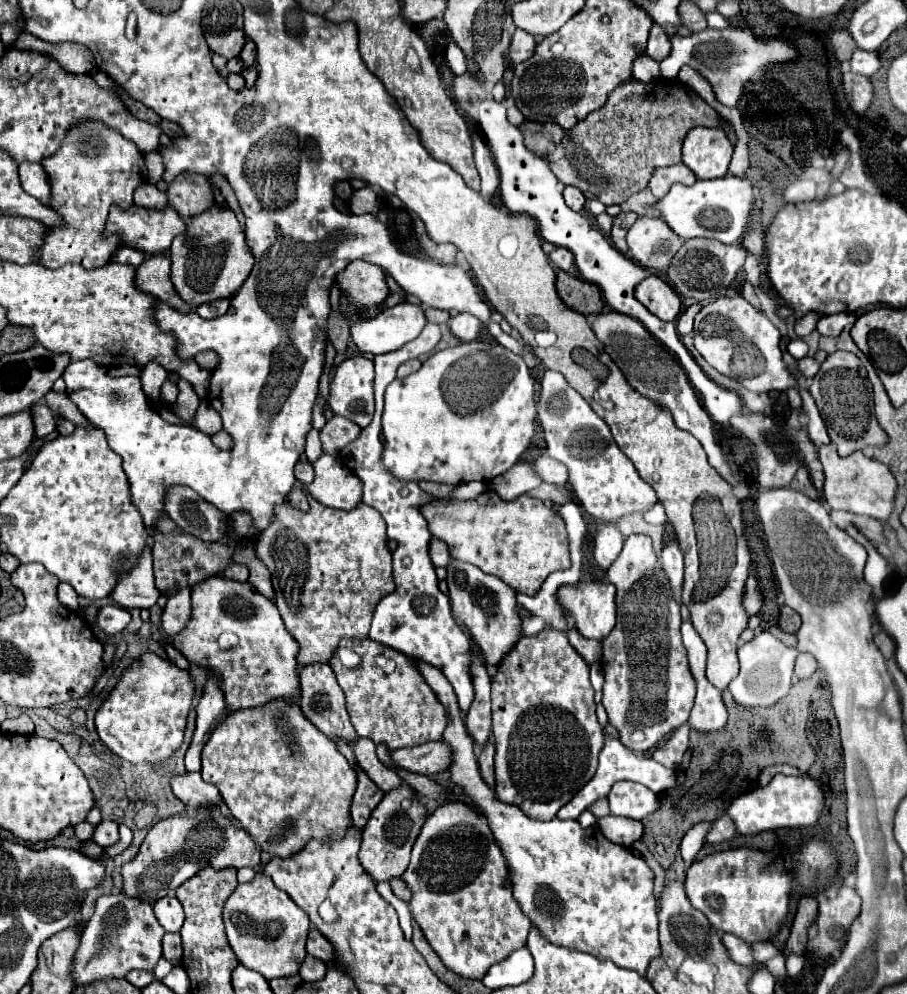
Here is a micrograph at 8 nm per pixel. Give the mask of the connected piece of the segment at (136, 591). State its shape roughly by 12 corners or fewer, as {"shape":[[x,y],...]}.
{"shape":[[144,549],[119,574],[111,598],[125,608],[151,608],[161,594]]}

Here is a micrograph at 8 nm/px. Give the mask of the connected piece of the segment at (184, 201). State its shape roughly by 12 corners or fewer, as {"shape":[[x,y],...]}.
{"shape":[[181,172],[167,188],[169,206],[189,220],[213,202],[203,174]]}

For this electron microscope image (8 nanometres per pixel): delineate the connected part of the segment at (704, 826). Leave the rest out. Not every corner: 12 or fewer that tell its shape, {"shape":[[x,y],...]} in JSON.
{"shape":[[701,822],[681,840],[681,856],[691,864],[705,844],[709,822]]}

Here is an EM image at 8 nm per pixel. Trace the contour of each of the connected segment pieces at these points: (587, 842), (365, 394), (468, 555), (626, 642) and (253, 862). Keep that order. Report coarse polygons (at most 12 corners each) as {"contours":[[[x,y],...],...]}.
{"contours":[[[453,688],[449,780],[489,820],[513,894],[557,946],[645,974],[653,872],[599,826],[535,820],[485,786]],[[345,358],[329,386],[331,410],[373,420],[373,362]],[[539,498],[421,508],[453,558],[533,596],[571,566]],[[651,538],[607,570],[603,706],[647,754],[687,722],[695,680]],[[217,806],[153,824],[121,870],[155,904],[205,866],[259,868],[257,844]]]}

